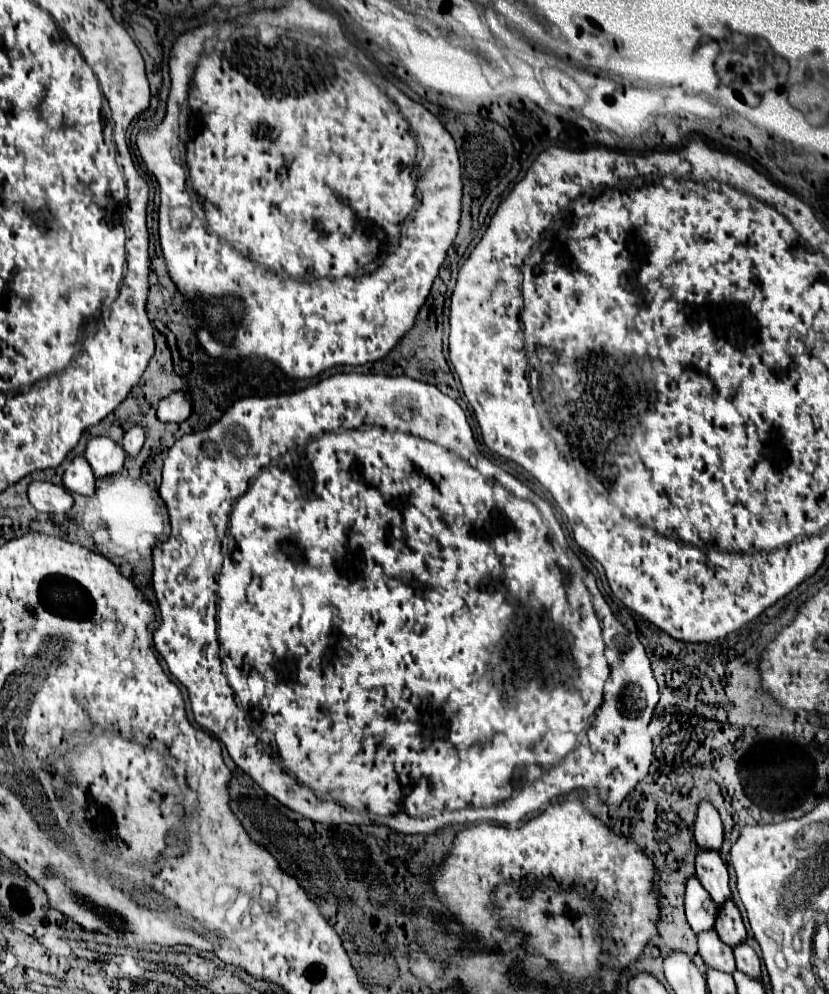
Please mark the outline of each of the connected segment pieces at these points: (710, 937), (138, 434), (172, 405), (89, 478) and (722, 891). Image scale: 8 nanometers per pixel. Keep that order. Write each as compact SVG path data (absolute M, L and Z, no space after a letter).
M707 931L707 935L699 935L699 955L703 957L709 969L717 969L725 973L735 971L733 951L725 943L719 943L715 931Z
M133 427L133 429L129 429L129 431L123 435L121 447L123 447L123 451L125 451L129 457L135 457L135 455L141 451L143 441L145 441L143 429L141 429L141 427Z
M183 393L165 397L157 407L157 419L161 423L181 423L191 415L191 403Z
M75 457L65 473L63 473L63 487L69 493L79 493L79 495L93 495L95 491L95 475L89 467L89 463L85 463L83 457Z
M699 851L699 855L697 855L697 879L719 907L723 907L727 901L733 899L733 895L729 891L727 867L721 861L717 851Z

